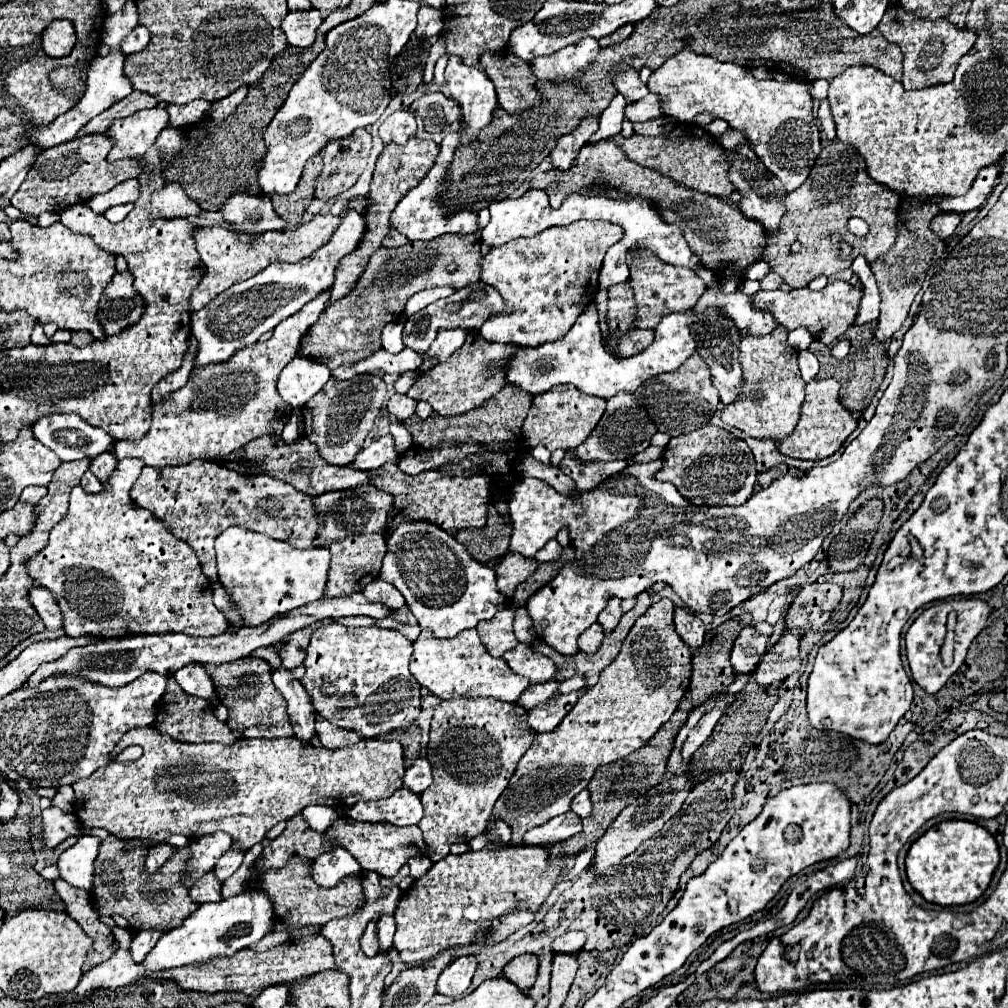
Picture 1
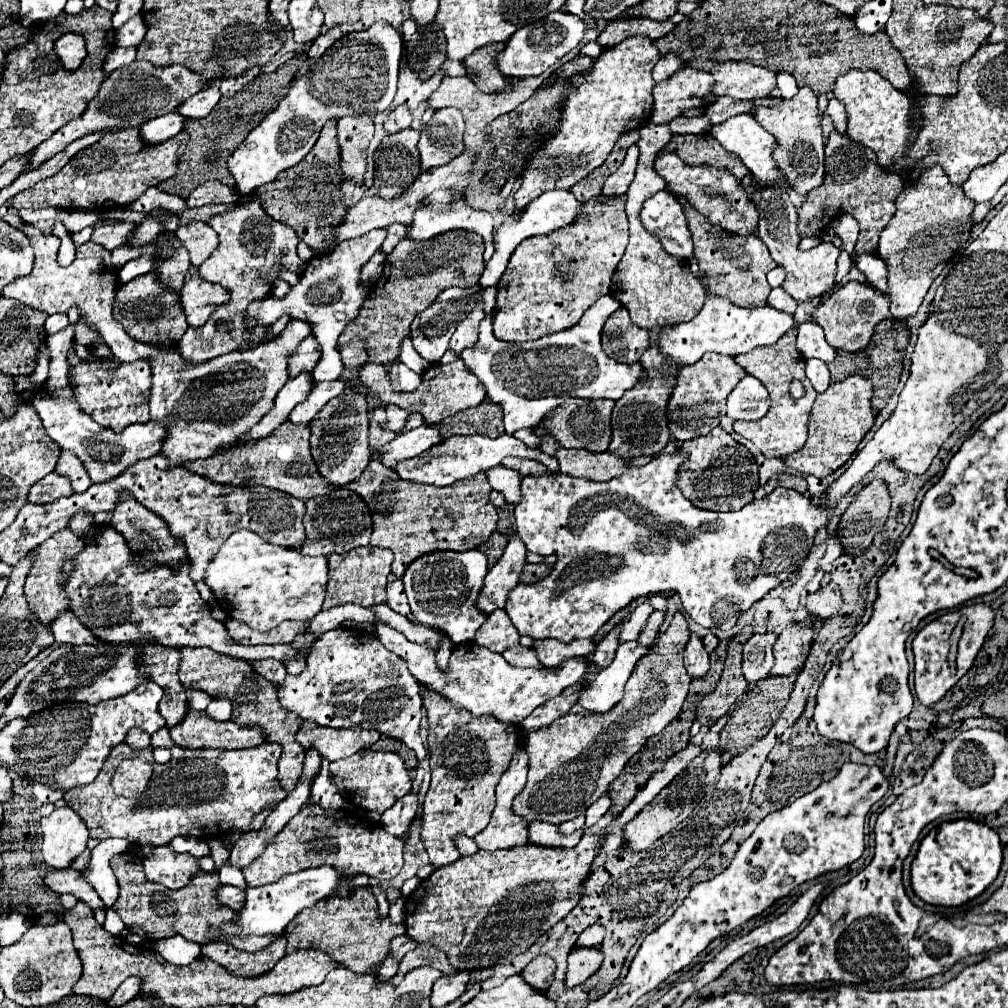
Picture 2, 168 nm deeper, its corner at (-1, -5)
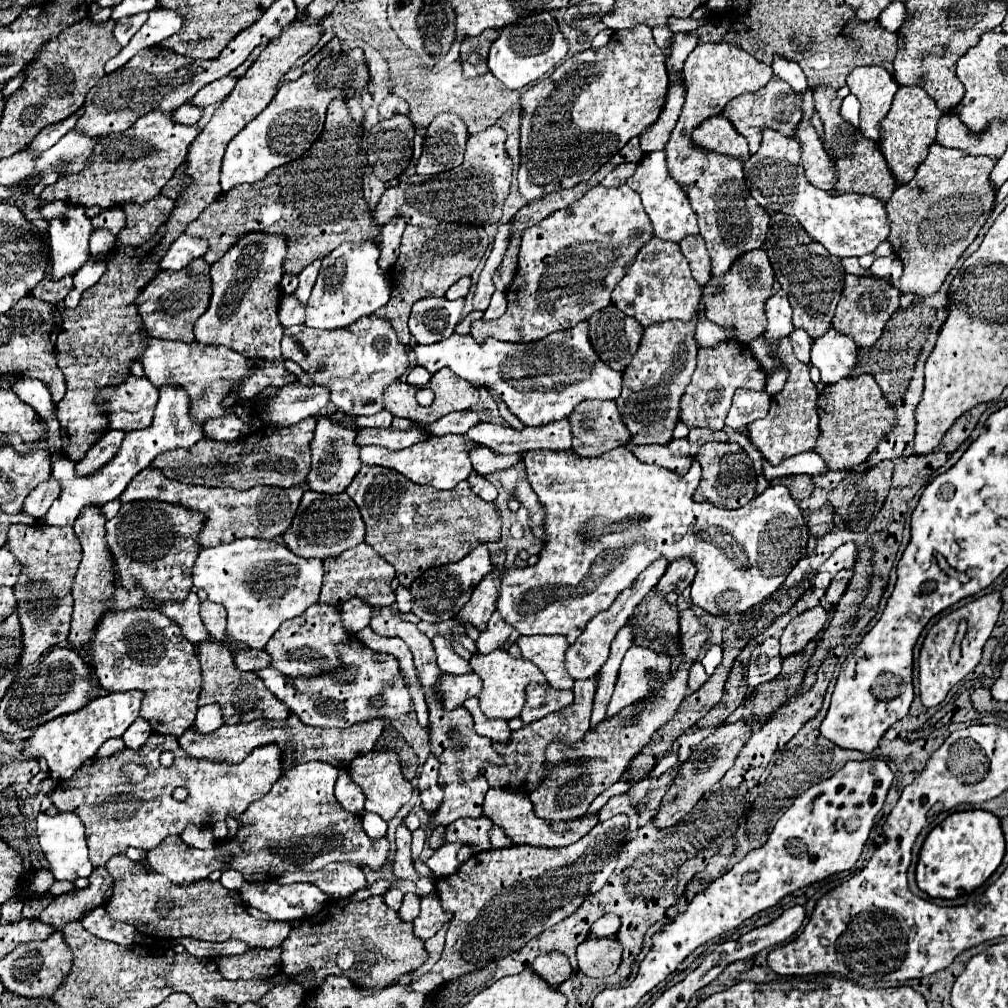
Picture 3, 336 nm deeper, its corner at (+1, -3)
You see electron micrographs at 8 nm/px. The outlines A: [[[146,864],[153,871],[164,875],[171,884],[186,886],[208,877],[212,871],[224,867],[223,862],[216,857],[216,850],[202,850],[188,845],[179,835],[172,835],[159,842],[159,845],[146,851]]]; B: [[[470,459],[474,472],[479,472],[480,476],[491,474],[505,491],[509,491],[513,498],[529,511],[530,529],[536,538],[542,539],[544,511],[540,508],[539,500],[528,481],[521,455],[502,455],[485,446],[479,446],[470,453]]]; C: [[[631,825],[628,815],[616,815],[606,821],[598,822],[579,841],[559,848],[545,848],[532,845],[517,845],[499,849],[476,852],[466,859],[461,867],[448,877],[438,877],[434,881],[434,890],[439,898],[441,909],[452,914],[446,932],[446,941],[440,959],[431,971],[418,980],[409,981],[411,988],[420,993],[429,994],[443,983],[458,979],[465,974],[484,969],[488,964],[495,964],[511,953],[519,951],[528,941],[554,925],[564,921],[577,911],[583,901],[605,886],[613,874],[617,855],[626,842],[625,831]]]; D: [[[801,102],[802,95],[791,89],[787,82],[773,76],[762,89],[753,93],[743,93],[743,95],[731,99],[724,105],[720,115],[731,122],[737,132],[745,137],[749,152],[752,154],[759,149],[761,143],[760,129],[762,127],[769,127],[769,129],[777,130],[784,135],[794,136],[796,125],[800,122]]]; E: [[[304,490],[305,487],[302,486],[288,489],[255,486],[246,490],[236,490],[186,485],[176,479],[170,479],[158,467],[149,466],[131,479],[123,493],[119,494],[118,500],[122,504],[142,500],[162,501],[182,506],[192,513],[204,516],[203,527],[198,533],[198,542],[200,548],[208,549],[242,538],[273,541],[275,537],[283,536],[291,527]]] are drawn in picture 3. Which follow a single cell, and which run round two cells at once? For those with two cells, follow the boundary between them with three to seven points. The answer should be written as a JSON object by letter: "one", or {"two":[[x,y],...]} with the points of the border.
{"A":"one","B":{"two":[[520,459],[510,466],[493,470],[491,473]]},"C":"one","D":"one","E":"one"}

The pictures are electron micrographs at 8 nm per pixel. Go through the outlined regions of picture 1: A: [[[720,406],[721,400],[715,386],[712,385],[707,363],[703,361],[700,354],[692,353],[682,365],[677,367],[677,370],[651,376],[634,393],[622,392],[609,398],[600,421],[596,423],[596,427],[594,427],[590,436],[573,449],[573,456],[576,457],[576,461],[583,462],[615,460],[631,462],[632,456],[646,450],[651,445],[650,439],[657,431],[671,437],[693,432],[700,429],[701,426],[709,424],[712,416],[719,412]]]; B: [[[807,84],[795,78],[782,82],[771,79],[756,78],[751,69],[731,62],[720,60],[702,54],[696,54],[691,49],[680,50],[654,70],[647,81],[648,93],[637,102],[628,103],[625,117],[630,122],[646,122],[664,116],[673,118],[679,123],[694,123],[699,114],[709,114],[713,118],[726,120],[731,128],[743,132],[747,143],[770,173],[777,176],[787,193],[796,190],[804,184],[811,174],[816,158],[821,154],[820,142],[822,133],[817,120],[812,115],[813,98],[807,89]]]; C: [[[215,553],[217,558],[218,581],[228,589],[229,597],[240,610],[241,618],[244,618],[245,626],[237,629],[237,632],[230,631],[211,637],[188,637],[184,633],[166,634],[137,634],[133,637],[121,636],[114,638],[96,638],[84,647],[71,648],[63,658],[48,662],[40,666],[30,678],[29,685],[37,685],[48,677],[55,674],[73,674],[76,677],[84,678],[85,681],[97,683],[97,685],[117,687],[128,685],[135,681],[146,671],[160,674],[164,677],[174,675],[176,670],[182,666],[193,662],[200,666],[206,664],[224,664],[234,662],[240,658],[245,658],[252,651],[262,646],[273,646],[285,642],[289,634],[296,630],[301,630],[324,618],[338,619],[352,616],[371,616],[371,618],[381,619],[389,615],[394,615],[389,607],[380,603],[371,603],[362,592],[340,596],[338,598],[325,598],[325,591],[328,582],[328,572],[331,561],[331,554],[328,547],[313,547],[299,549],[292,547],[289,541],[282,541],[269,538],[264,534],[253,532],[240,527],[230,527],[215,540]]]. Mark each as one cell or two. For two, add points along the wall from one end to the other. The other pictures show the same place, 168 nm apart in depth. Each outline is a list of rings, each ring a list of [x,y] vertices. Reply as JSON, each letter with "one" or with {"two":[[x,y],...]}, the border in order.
{"A":{"two":[[633,393],[634,400],[646,412],[657,430]]},"B":{"two":[[650,92],[655,93],[659,97],[661,108],[665,115]]},"C":{"two":[[325,598],[289,609],[261,624],[245,626]]}}

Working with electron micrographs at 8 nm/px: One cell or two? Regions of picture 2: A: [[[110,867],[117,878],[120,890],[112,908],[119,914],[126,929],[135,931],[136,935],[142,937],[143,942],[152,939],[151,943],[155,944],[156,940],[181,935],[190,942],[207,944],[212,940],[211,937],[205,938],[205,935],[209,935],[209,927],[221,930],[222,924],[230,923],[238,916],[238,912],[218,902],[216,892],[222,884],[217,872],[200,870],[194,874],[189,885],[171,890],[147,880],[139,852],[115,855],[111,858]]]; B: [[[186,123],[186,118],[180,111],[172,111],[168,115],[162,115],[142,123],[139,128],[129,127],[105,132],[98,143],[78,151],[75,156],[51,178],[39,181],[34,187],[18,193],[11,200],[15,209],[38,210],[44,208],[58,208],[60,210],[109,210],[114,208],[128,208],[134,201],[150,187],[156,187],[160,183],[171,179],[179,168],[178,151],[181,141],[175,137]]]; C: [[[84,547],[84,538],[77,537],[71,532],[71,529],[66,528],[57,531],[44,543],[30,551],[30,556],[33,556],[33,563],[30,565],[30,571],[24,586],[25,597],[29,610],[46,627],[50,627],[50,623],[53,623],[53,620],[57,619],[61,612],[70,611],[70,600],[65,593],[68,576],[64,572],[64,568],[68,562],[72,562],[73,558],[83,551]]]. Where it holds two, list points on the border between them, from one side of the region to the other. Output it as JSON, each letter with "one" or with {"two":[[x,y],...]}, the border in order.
{"A":"one","B":{"two":[[138,128],[141,141],[146,145],[154,145],[166,138],[174,137]]},"C":"one"}

